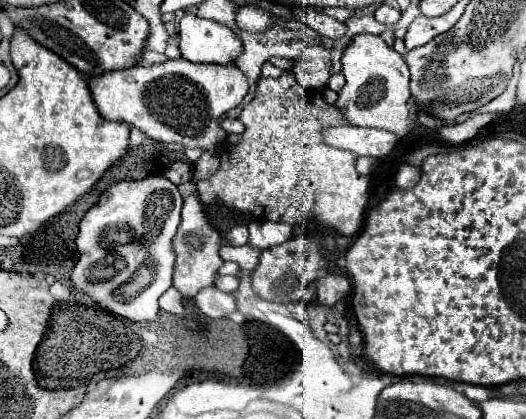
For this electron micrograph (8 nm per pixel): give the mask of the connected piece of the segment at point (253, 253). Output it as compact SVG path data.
M250 244L246 246L240 246L240 248L232 248L232 246L222 246L220 248L220 254L224 260L234 260L240 264L242 270L248 270L252 272L258 264L258 258L260 258L260 250L252 248Z

